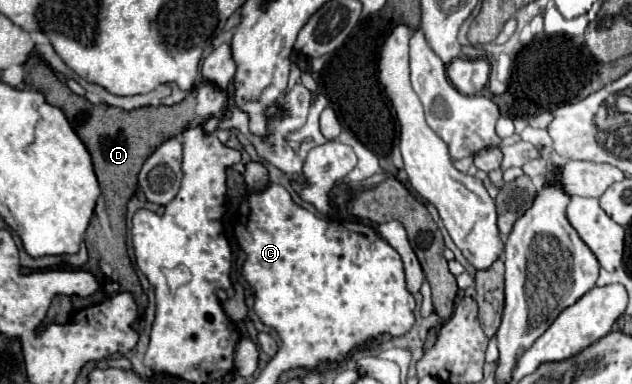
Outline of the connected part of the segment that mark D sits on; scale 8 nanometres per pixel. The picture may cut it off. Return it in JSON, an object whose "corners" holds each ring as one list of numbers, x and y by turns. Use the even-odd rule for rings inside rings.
{"corners":[[30,55,28,61,24,63,24,83,30,89,40,91,50,105,64,111,72,129,78,133,78,137,88,147,88,151,94,159,94,169,96,169,98,181,102,185,102,195,96,203,96,215,98,217,96,215,92,217,90,227,88,227,86,237,84,237,86,247,88,247,88,255,90,255,88,269,92,265,98,265,100,269,110,265,110,275,112,275,112,271,120,271,120,281,118,281,120,291,132,293,134,299,140,303,144,299,144,291,140,287,136,271,132,269,130,259,126,257,128,253,124,253,126,251,126,243,124,243,124,239,126,239,126,221,124,221,126,219,126,205,128,205,128,201,132,199,132,195,136,191,136,175,138,175,138,169,142,167,140,163,144,163,146,157,150,157,150,153,154,153,152,149,162,145,166,139,172,139,172,137,180,135,188,127,196,127,196,125,204,123,204,119,200,119,194,113,196,91,190,91,184,101,180,101,172,107,162,107,162,105,160,107,146,107,146,109,140,109,142,113,140,111,124,111,124,109,108,107,108,105,104,105,104,107,102,105,92,105,88,99,74,95,56,77,56,73,44,63,44,59,40,59,36,55],[120,113,122,113,122,121,120,121],[146,125,150,125,150,129,146,129],[124,263,128,265,128,271,124,271,126,269]]}

